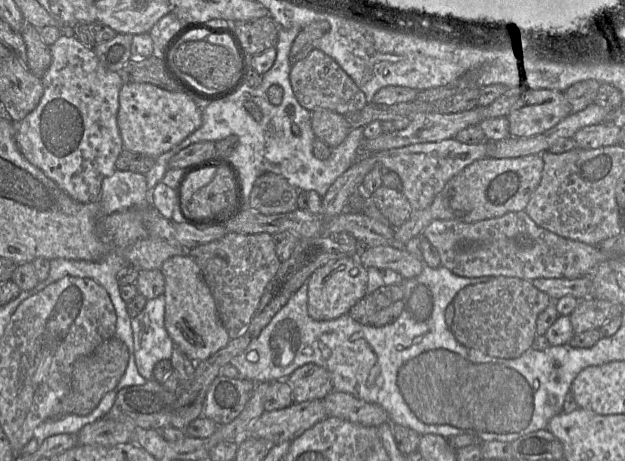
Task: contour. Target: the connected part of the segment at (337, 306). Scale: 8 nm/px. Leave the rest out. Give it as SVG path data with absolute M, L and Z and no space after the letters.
M345 256L330 261L315 270L308 279L309 316L316 321L337 319L348 311L366 294L367 269L358 261L358 256Z

